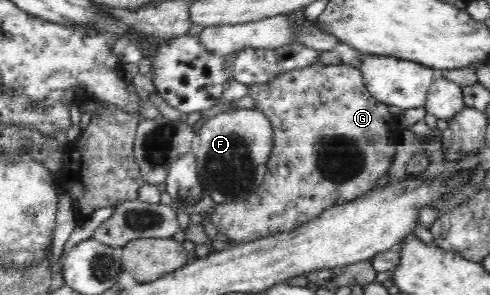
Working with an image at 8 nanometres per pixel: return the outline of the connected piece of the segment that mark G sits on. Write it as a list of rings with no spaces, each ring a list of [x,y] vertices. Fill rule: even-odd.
[[[321,63],[308,65],[307,67],[297,68],[280,76],[274,77],[267,81],[267,83],[255,84],[248,86],[247,95],[251,99],[255,99],[255,109],[264,113],[266,119],[271,122],[273,130],[273,151],[267,163],[267,175],[265,181],[261,183],[261,187],[253,194],[249,195],[244,201],[229,202],[228,204],[215,204],[211,211],[208,211],[209,219],[215,226],[217,232],[227,236],[233,243],[242,244],[250,241],[255,241],[263,237],[273,236],[277,233],[291,232],[301,225],[308,223],[315,217],[319,217],[325,209],[333,205],[341,205],[359,197],[365,196],[371,189],[374,189],[386,177],[395,157],[397,151],[397,144],[401,140],[398,116],[393,115],[388,108],[388,105],[381,103],[376,97],[373,97],[367,91],[364,81],[362,80],[362,73],[359,71],[357,63],[339,64],[339,65],[325,65]]]

